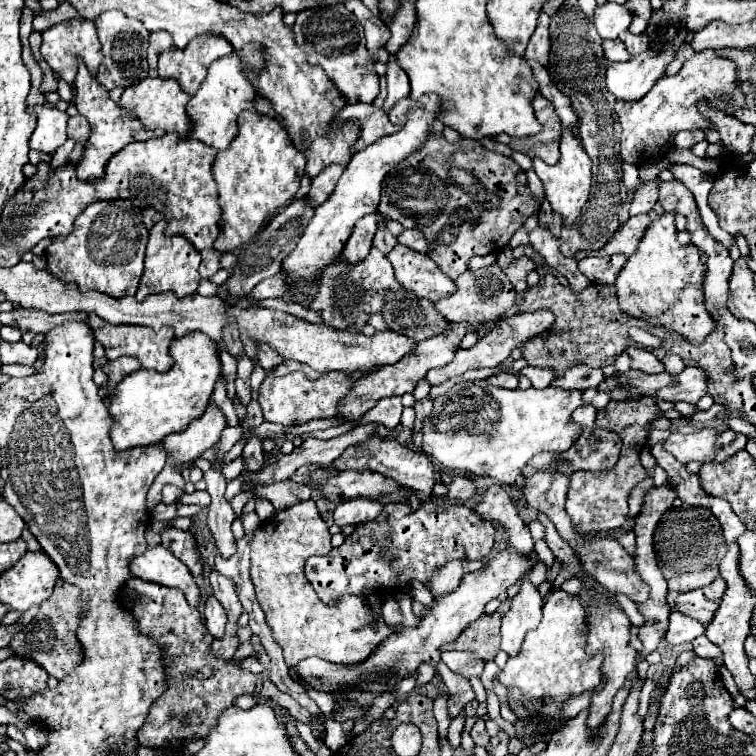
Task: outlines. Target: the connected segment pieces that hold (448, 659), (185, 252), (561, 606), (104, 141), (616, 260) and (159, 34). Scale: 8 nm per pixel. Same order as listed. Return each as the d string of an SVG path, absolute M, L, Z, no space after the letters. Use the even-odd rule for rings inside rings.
M443 652L441 660L447 664L449 670L453 670L455 674L461 674L465 678L481 676L481 672L483 672L483 662L475 660L471 656L471 652Z
M165 220L157 222L149 232L147 252L145 252L145 272L139 282L139 290L135 294L137 300L145 300L149 294L173 292L177 298L189 296L199 286L199 252L183 238L183 236L165 236Z
M555 590L543 604L543 620L537 630L529 630L519 656L509 658L505 670L499 674L499 682L507 688L519 686L525 694L541 698L545 702L543 716L531 716L529 720L517 720L515 730L519 740L529 746L539 740L549 740L549 726L561 714L563 700L579 696L585 690L599 686L603 656L587 656L587 610L579 596Z
M79 62L79 74L75 80L75 106L81 116L87 118L91 132L87 140L87 148L83 152L83 158L77 162L77 178L91 182L103 178L107 160L115 156L115 152L123 150L127 144L133 142L133 134L143 130L143 124L135 116L123 116L121 108L107 96L107 88L103 88L95 78L91 78L89 70L85 68L83 62Z
M623 254L605 257L591 256L579 260L579 270L593 284L595 282L597 284L613 284L625 262L627 262L627 256L623 256Z
M157 31L149 36L147 62L149 68L156 69L159 55L169 49L176 48L172 36L165 31Z

